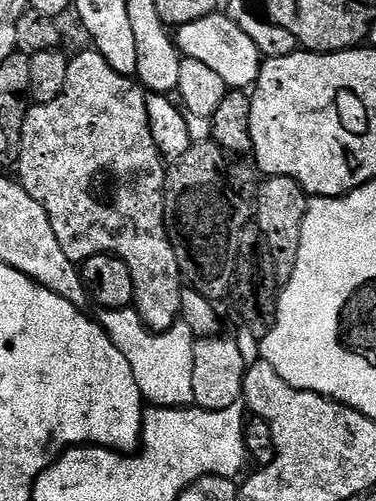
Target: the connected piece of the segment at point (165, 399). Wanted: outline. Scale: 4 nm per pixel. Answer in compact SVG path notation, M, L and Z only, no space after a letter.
M134 306L122 307L121 309L103 309L98 312L97 322L107 335L113 341L113 345L117 345L117 349L121 349L121 353L125 353L125 361L129 361L129 369L133 371L133 377L137 381L137 385L141 389L144 400L152 407L190 407L194 404L195 398L193 397L193 349L195 348L196 335L189 329L189 325L182 321L174 323L174 325L167 331L150 331L143 325L143 319L139 316L138 311Z

